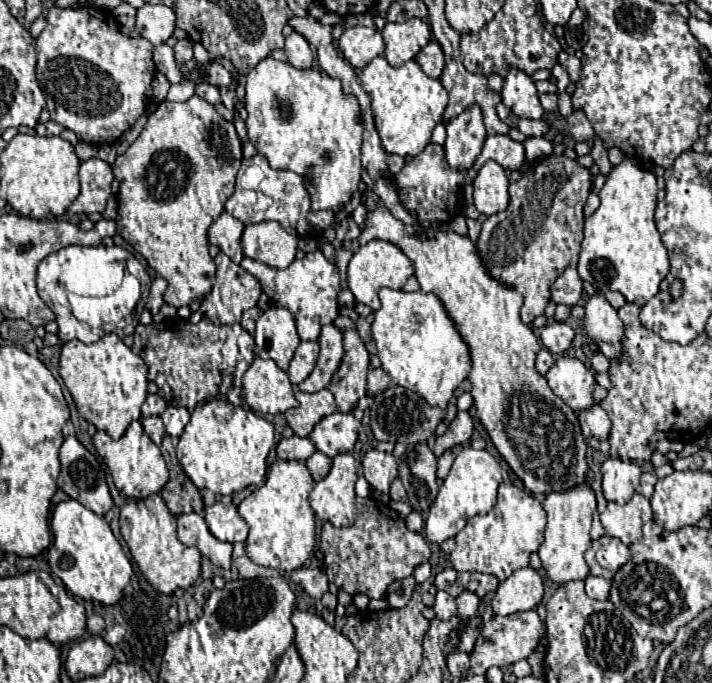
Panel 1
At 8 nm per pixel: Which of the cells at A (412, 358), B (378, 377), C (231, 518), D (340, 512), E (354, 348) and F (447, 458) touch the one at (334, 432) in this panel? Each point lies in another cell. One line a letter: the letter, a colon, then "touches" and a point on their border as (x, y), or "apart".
A: apart
B: apart
C: apart
D: touches (343, 452)
E: touches (343, 412)
F: apart

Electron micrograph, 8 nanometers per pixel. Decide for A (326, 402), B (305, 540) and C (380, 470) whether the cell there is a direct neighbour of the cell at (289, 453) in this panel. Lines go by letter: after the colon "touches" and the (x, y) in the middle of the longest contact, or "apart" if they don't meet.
A: touches (300, 436)
B: touches (290, 460)
C: apart

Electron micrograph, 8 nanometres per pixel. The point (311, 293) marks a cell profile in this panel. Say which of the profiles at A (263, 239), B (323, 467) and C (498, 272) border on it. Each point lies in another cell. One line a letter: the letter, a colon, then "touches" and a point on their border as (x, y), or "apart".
A: touches (267, 264)
B: apart
C: apart

